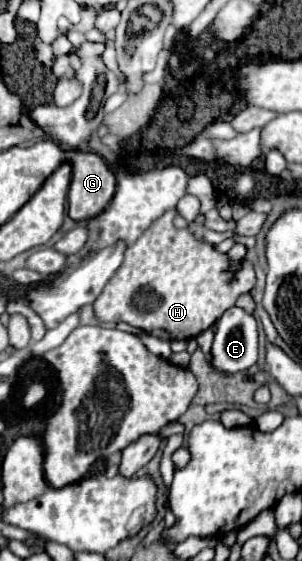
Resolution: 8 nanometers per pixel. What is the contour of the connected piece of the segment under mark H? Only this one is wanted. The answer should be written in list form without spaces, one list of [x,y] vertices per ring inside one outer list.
[[[176,209],[166,211],[160,219],[156,219],[148,227],[148,231],[144,231],[144,235],[136,243],[132,243],[126,249],[122,267],[108,281],[108,285],[104,287],[104,291],[100,293],[100,297],[94,303],[94,311],[100,321],[104,321],[104,323],[126,321],[134,327],[144,329],[146,333],[150,333],[154,337],[168,339],[168,341],[192,339],[198,333],[206,331],[208,327],[212,327],[214,321],[228,307],[232,307],[242,293],[252,291],[252,287],[256,285],[256,273],[254,273],[254,265],[248,259],[244,259],[244,263],[240,263],[242,267],[238,267],[234,271],[226,253],[220,253],[210,243],[196,239],[188,227],[178,229],[174,225],[174,219],[176,219]]]

